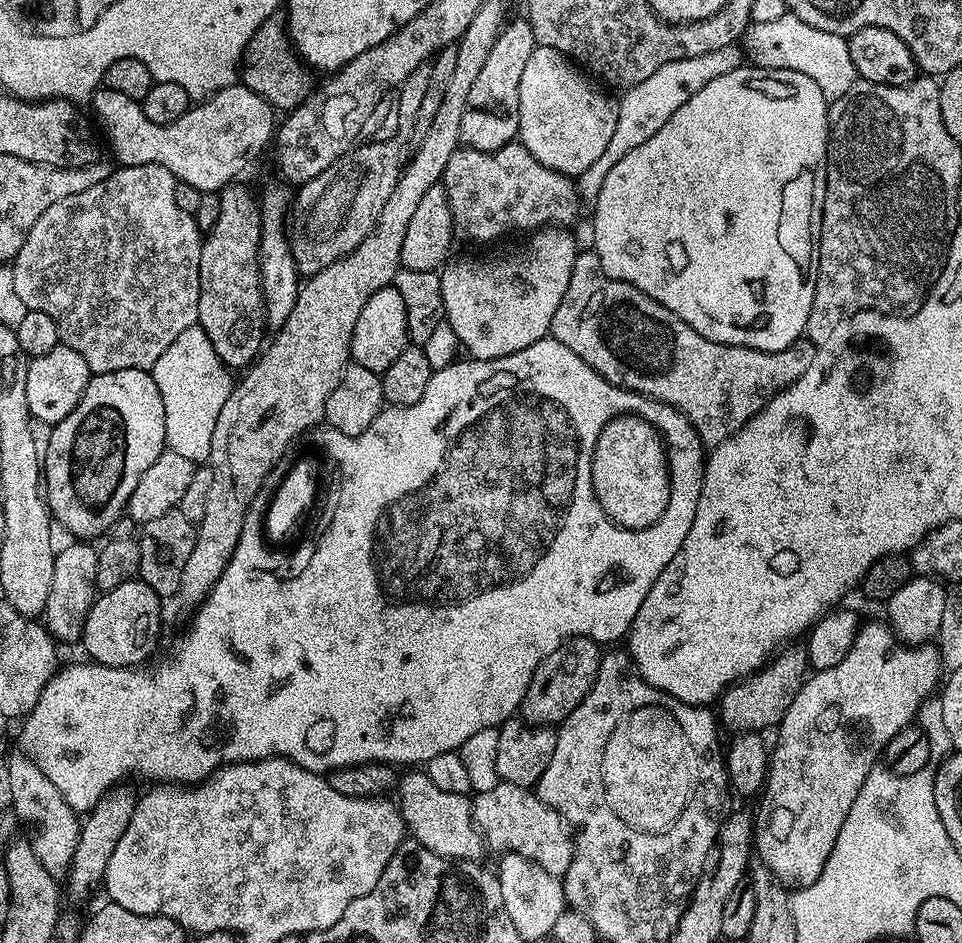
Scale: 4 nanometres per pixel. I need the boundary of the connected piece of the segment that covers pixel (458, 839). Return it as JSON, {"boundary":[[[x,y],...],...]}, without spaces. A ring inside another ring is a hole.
{"boundary":[[[408,770],[399,777],[398,807],[404,819],[411,839],[418,841],[426,850],[447,860],[474,860],[479,861],[480,855],[486,852],[486,845],[472,821],[472,800],[462,794],[449,794],[434,786],[428,777],[427,771]]]}

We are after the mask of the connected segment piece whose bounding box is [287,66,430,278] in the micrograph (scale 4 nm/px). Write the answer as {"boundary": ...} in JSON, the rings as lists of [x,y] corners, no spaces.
{"boundary":[[[430,67],[414,70],[414,74],[410,74],[410,78],[406,78],[398,89],[400,101],[396,104],[396,133],[389,140],[376,140],[373,144],[361,143],[353,147],[351,152],[335,160],[326,170],[322,170],[318,178],[310,178],[295,189],[294,199],[290,204],[290,223],[287,225],[288,245],[294,254],[296,269],[300,271],[301,277],[307,278],[318,270],[326,270],[326,266],[338,262],[343,256],[353,252],[364,241],[366,234],[374,230],[378,222],[378,214],[382,214],[382,206],[386,206],[386,201],[394,191],[394,186],[406,163],[404,143],[410,138],[413,139],[416,115],[422,106],[422,97],[426,94],[426,86],[429,84]]]}

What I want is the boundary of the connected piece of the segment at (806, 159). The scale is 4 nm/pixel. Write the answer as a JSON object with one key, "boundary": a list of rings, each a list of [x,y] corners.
{"boundary":[[[741,66],[730,70],[730,74],[714,78],[714,82],[706,82],[690,102],[678,106],[678,110],[670,114],[670,122],[666,122],[654,138],[646,138],[646,142],[634,146],[630,154],[622,154],[616,165],[610,166],[610,174],[606,174],[602,190],[598,190],[596,213],[592,216],[594,251],[602,262],[602,270],[606,270],[610,278],[625,280],[642,290],[642,294],[654,298],[654,302],[666,306],[666,310],[678,314],[686,326],[698,330],[698,334],[710,338],[710,342],[777,352],[801,339],[805,335],[806,318],[810,318],[810,306],[814,306],[820,223],[826,198],[829,103],[811,78],[794,70]]]}

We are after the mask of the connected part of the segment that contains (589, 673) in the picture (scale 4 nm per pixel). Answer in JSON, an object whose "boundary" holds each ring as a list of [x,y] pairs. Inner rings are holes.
{"boundary":[[[575,636],[573,640],[560,644],[558,650],[554,650],[554,654],[547,656],[534,670],[530,686],[520,703],[519,719],[525,724],[559,726],[580,705],[582,698],[590,694],[601,655],[601,645],[585,636]]]}

